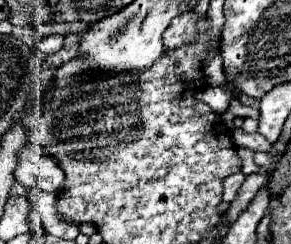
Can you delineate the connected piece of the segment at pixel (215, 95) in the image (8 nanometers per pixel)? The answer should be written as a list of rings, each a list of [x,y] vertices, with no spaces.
[[[206,86],[206,88],[198,90],[198,92],[194,94],[194,98],[200,100],[200,102],[204,102],[204,104],[208,104],[216,114],[224,114],[226,108],[228,108],[230,94],[226,94],[226,92],[220,90],[220,88],[210,88],[210,86]]]

